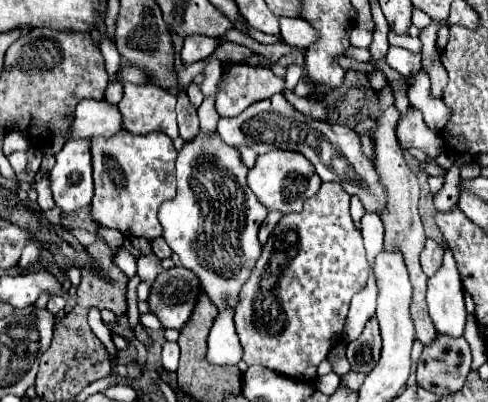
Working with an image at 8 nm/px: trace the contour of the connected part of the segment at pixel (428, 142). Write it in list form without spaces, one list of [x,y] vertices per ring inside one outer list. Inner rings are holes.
[[[409,106],[409,110],[401,116],[401,124],[397,126],[397,138],[401,140],[403,148],[419,148],[433,158],[445,148],[443,136],[427,128],[423,112],[415,106]]]

